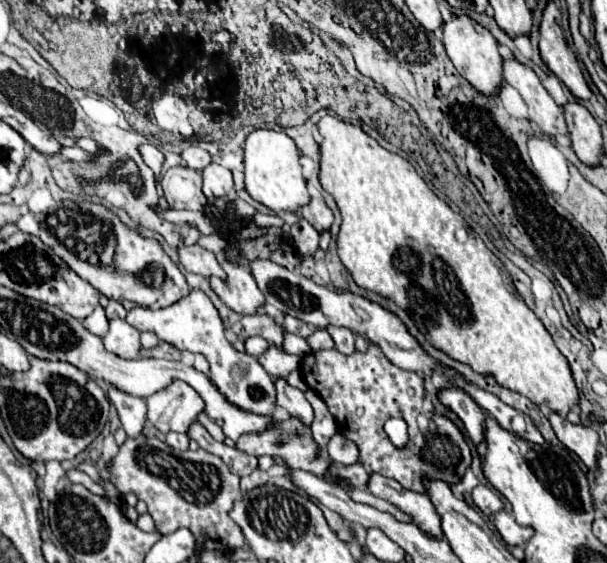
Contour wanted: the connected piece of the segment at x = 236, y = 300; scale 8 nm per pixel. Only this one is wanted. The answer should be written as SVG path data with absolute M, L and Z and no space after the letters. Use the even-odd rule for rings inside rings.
M220 257L220 265L226 271L228 281L224 283L218 277L210 277L210 285L216 295L236 313L256 315L258 309L264 305L264 295L260 293L252 273L236 263L226 261L224 257Z

